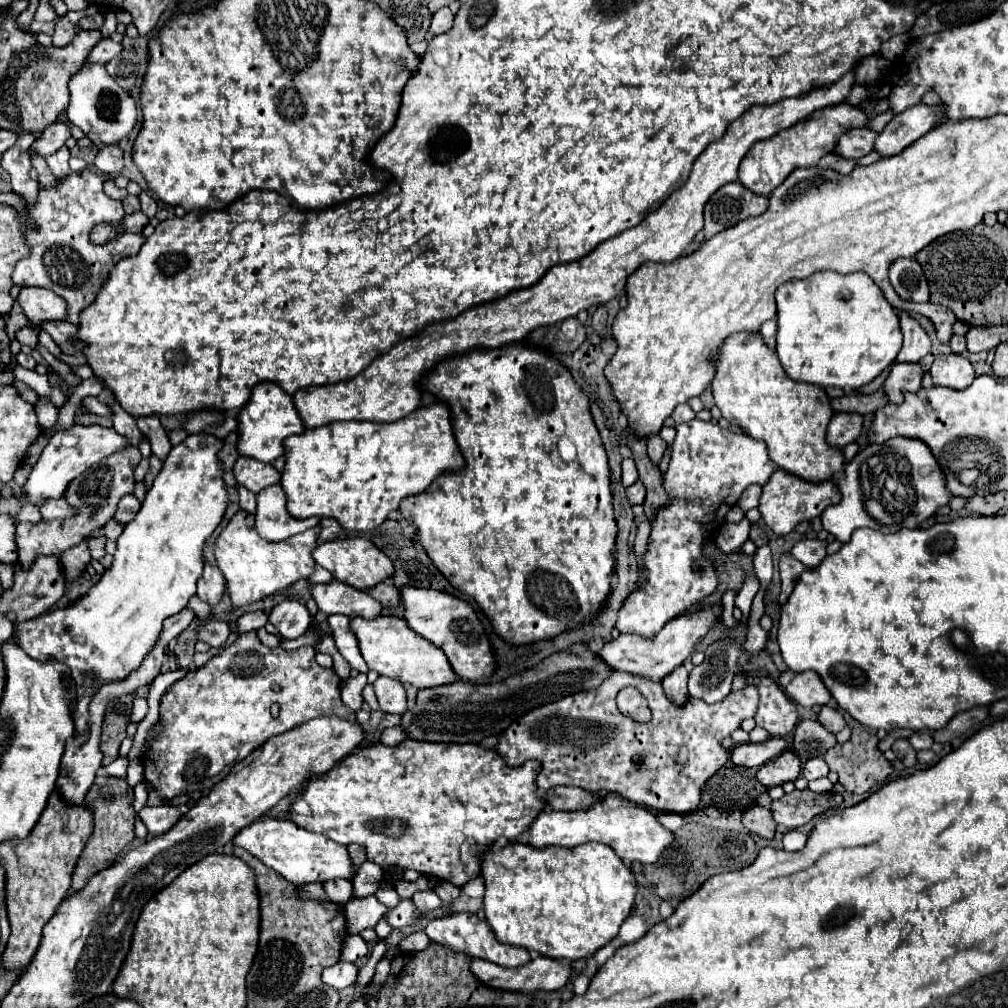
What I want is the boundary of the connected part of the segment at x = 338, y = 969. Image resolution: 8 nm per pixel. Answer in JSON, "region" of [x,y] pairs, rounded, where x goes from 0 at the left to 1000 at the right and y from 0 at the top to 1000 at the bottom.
{"region":[[[335,953],[333,957],[323,959],[319,965],[319,973],[331,979],[333,983],[339,983],[341,979],[353,975],[353,969],[355,969],[355,959],[345,953]]]}

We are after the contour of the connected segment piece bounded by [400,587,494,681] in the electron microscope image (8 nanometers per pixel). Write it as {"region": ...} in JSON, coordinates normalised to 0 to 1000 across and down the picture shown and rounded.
{"region":[[[399,582],[397,596],[403,604],[401,614],[405,622],[423,636],[427,636],[429,640],[435,640],[435,644],[440,646],[450,668],[456,674],[476,676],[478,672],[484,672],[490,666],[490,650],[482,626],[474,616],[472,606],[462,596],[438,586],[415,584],[415,582]]]}

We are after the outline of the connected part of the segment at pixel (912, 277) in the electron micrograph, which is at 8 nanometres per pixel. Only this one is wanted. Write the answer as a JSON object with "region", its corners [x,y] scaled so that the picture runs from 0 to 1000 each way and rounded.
{"region":[[[907,255],[889,257],[883,263],[883,281],[897,299],[905,299],[905,301],[921,299],[921,281],[915,265]]]}

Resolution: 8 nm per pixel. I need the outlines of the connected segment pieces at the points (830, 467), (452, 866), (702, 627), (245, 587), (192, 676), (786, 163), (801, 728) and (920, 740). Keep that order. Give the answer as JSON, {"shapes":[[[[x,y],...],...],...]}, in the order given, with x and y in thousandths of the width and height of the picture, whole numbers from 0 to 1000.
{"shapes":[[[[728,330],[718,338],[718,342],[714,344],[710,372],[706,376],[706,392],[710,404],[716,408],[716,414],[724,420],[730,420],[740,432],[758,438],[762,441],[764,455],[774,465],[784,467],[798,477],[815,479],[815,477],[823,477],[825,471],[837,463],[835,445],[823,445],[823,441],[819,441],[819,422],[827,412],[819,388],[812,382],[786,378],[778,370],[770,348],[760,346],[754,330]]],[[[403,733],[399,735],[395,741],[383,741],[379,737],[367,739],[367,741],[359,741],[353,747],[343,749],[339,755],[335,755],[333,761],[329,761],[325,767],[310,771],[304,775],[303,782],[296,789],[293,796],[288,802],[287,812],[294,818],[306,822],[306,824],[313,824],[319,826],[323,830],[327,830],[333,836],[339,838],[347,838],[347,836],[355,836],[357,840],[363,842],[363,852],[377,858],[379,862],[383,860],[399,860],[399,862],[411,862],[417,864],[423,870],[433,870],[437,874],[444,874],[452,880],[458,880],[460,876],[464,876],[466,872],[472,872],[476,868],[476,854],[474,854],[474,846],[488,838],[494,830],[502,830],[502,832],[512,832],[520,822],[526,820],[526,816],[532,813],[532,809],[538,805],[540,797],[538,793],[532,789],[532,769],[536,765],[536,757],[534,755],[522,755],[518,761],[504,761],[500,757],[500,753],[490,747],[490,745],[480,745],[472,739],[442,739],[442,737],[425,737],[425,735],[413,735],[413,733]]],[[[716,598],[696,600],[685,610],[673,610],[671,614],[665,614],[649,632],[615,630],[613,634],[601,638],[593,650],[611,666],[623,666],[629,670],[645,672],[647,676],[657,676],[657,672],[661,672],[665,666],[677,660],[690,646],[698,630],[708,622],[712,610],[716,610]]],[[[236,507],[228,515],[226,523],[214,535],[214,547],[212,547],[216,563],[224,572],[232,602],[248,600],[248,598],[260,594],[262,590],[268,590],[272,586],[278,586],[278,584],[290,580],[296,574],[308,572],[313,564],[313,559],[310,555],[310,547],[315,537],[313,533],[315,533],[315,523],[310,523],[284,537],[270,539],[256,531],[256,527],[252,523],[252,509]]],[[[246,626],[238,628],[228,642],[212,650],[202,662],[188,666],[185,672],[173,678],[159,693],[163,725],[149,737],[149,747],[145,753],[141,753],[143,773],[149,779],[147,799],[161,799],[161,793],[171,793],[183,785],[210,783],[224,771],[224,761],[240,755],[268,731],[288,725],[312,711],[333,709],[351,715],[353,707],[337,693],[339,674],[331,664],[317,662],[312,650],[312,642],[298,642],[294,646],[284,646],[280,642],[266,644],[258,638],[252,626]]],[[[833,102],[827,106],[812,108],[802,118],[792,120],[784,128],[774,130],[764,138],[752,140],[736,158],[734,170],[732,170],[732,180],[748,191],[764,193],[788,168],[808,166],[815,154],[827,150],[827,144],[831,142],[831,138],[837,132],[841,132],[843,128],[849,128],[849,126],[859,126],[861,120],[863,118],[859,116],[859,112],[855,112],[853,106],[847,106],[843,102]]],[[[794,715],[788,727],[788,747],[800,755],[806,751],[815,751],[823,741],[829,739],[827,727],[819,725],[812,715]]],[[[911,725],[911,727],[907,727],[907,729],[903,731],[903,737],[905,737],[905,741],[907,741],[909,745],[913,745],[913,743],[923,743],[925,731],[923,731],[921,725]]]]}

